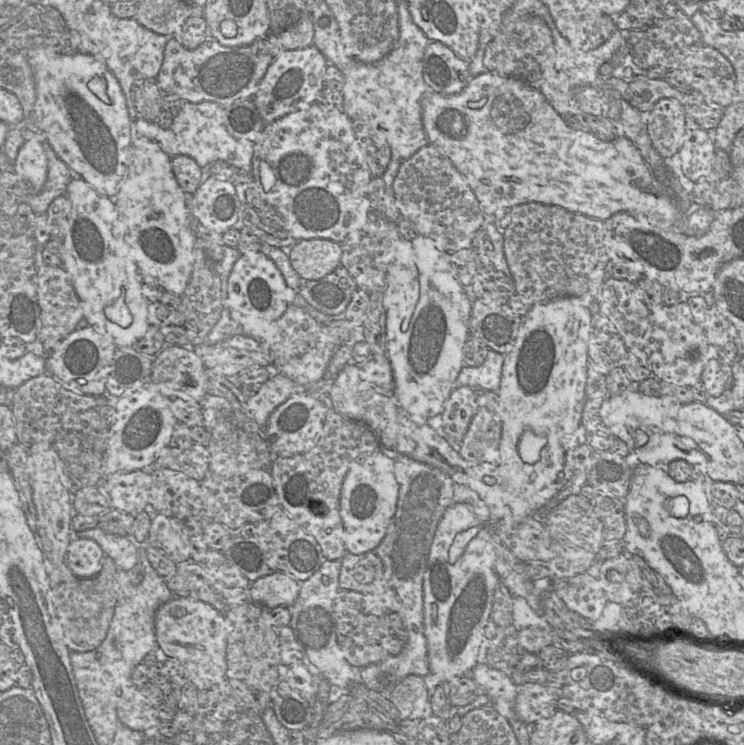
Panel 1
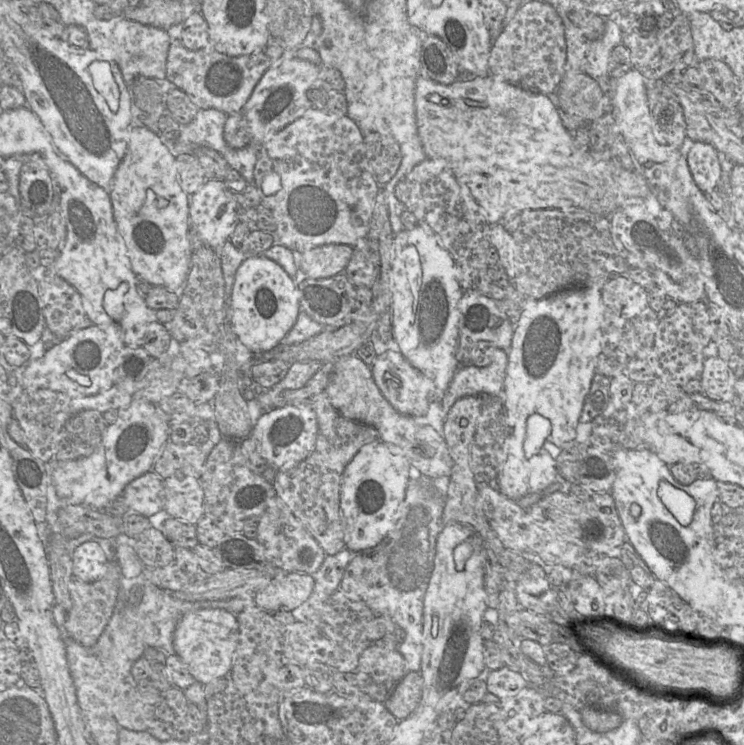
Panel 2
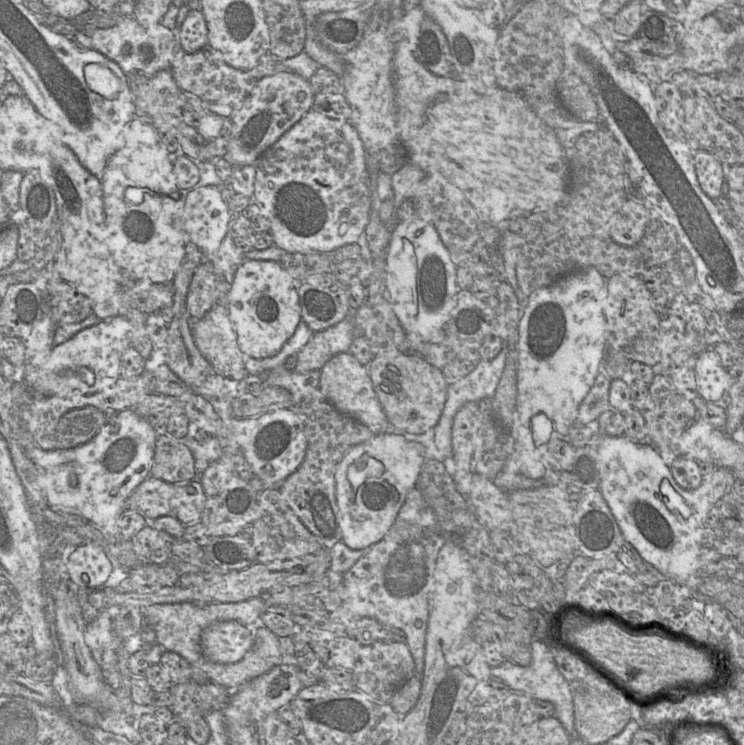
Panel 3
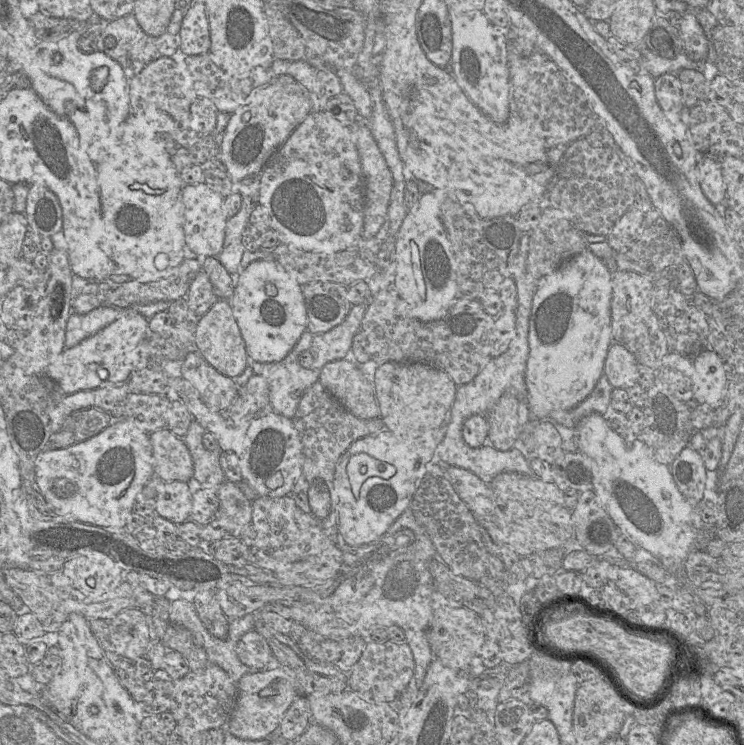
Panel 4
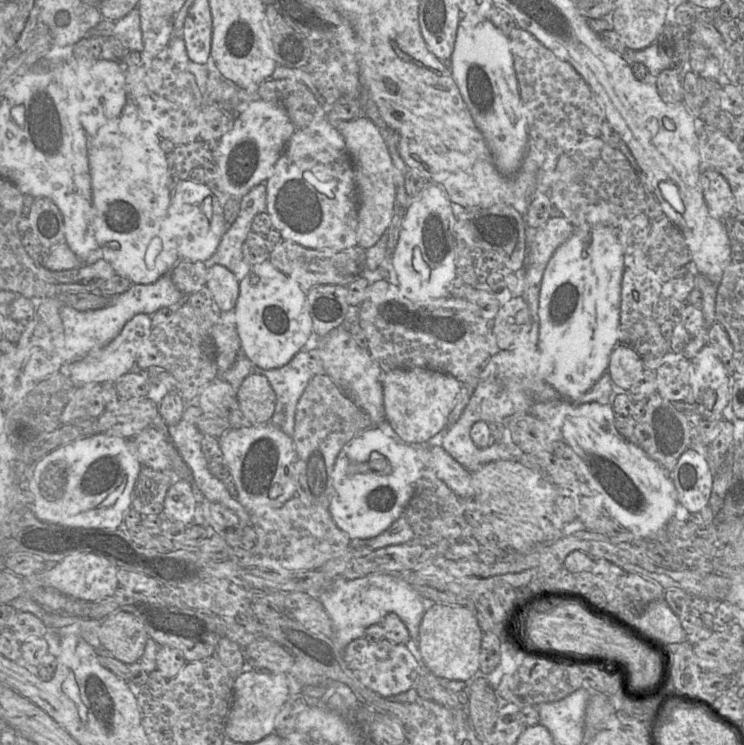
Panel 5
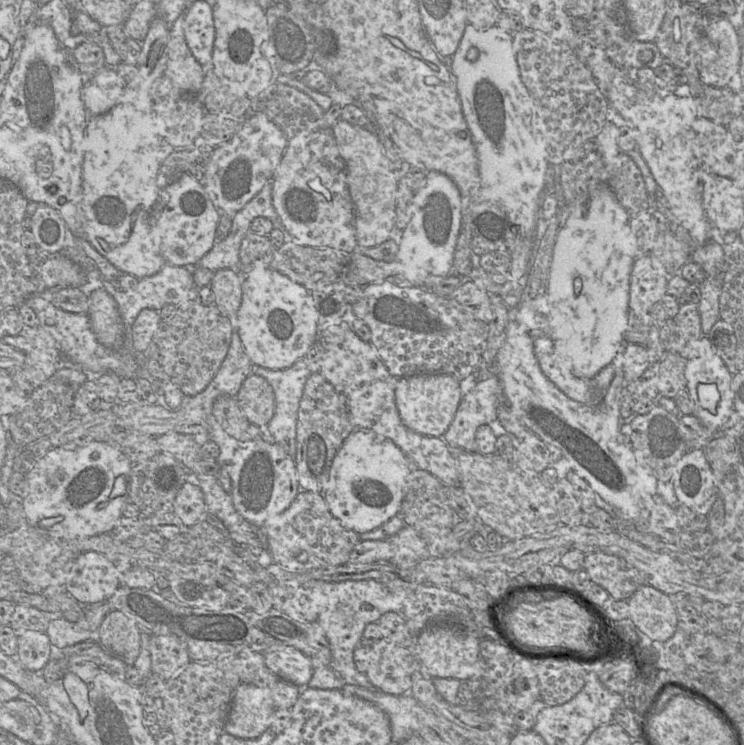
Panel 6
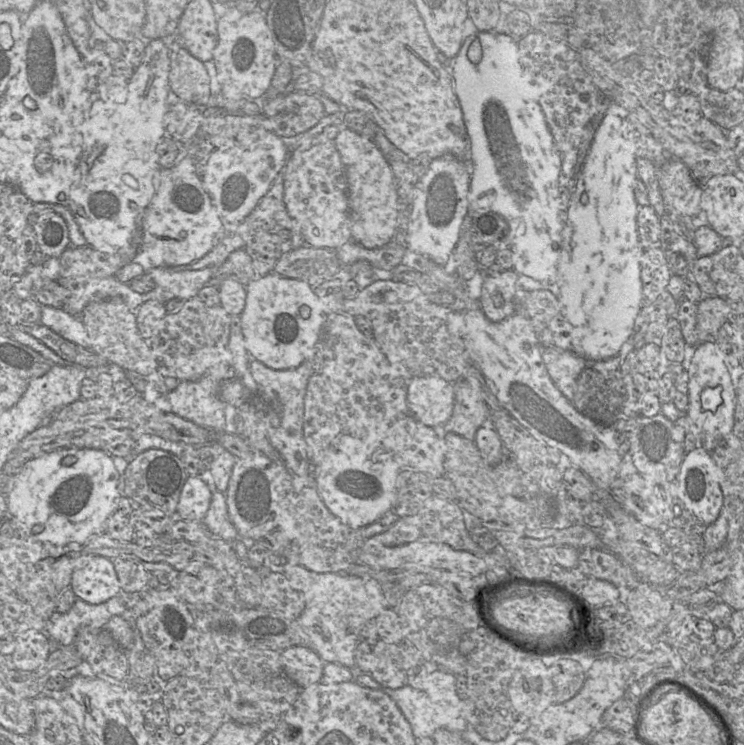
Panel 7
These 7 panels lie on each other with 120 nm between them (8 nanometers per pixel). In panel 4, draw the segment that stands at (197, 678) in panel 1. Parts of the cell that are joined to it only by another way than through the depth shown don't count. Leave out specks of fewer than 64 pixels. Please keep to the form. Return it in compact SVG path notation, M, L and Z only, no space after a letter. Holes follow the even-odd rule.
M255 630L246 632L236 644L238 658L252 671L276 666L276 659L266 639Z

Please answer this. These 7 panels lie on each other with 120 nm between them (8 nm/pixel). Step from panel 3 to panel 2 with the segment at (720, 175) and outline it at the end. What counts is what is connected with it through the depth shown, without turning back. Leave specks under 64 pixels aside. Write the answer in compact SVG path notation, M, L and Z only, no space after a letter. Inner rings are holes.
M694 141L686 155L693 180L702 192L715 190L720 177L719 153L710 144Z

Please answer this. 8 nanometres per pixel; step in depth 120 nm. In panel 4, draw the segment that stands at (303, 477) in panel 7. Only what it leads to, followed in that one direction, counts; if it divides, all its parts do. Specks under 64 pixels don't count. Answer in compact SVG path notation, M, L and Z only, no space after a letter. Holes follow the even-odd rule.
M306 330L289 354L280 362L269 364L252 362L251 364L254 374L264 377L269 385L270 409L288 419L293 420L303 395L319 381L318 370L304 369L298 362L300 354L309 351L313 337L314 335Z

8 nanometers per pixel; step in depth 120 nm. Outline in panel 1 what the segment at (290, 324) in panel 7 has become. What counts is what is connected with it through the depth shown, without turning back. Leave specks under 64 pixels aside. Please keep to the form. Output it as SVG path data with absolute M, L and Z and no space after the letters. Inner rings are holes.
M246 252L234 264L228 280L227 306L232 320L247 337L264 341L276 334L276 323L293 304L297 291L289 288L274 262L264 253Z

